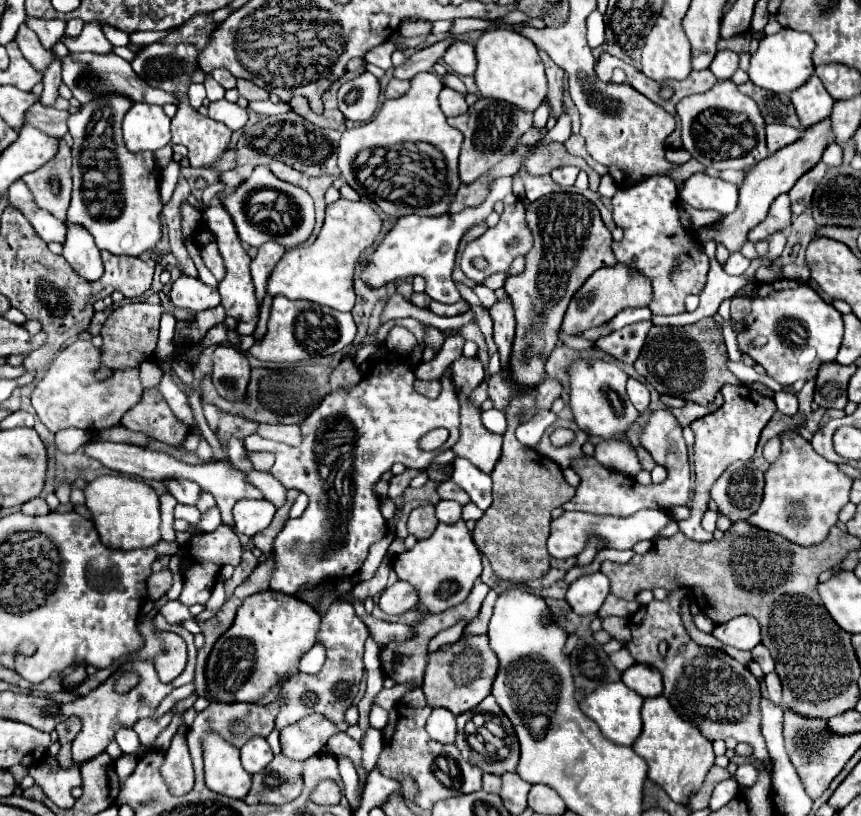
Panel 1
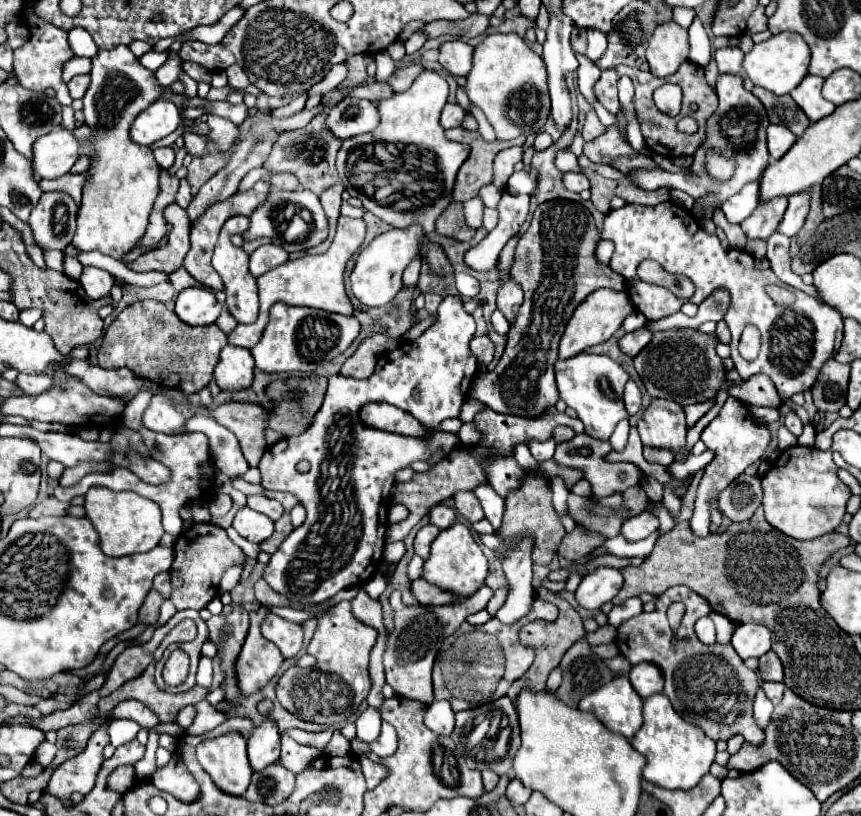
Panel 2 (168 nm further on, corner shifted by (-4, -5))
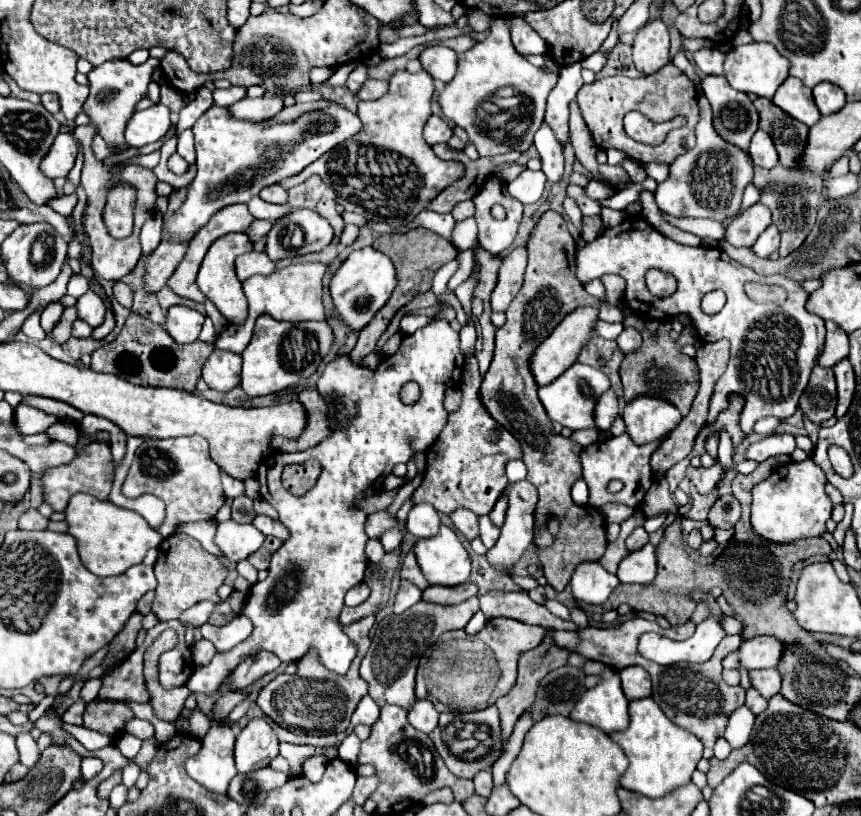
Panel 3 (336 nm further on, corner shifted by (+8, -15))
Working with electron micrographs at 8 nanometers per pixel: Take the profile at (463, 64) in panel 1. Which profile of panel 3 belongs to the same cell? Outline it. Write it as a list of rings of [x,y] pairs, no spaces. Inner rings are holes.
[[[444,45],[424,47],[420,53],[422,67],[440,83],[450,83],[456,73],[456,53]]]

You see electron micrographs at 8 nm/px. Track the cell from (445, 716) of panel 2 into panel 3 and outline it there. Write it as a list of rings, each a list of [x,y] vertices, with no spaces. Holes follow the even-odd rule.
[[[416,699],[416,703],[408,711],[408,721],[414,729],[422,733],[432,733],[438,725],[438,713],[428,699]]]

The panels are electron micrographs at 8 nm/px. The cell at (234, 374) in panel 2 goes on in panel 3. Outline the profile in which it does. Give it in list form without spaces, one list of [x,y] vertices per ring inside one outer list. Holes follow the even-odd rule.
[[[214,349],[202,367],[202,377],[214,391],[232,391],[240,385],[240,355]]]

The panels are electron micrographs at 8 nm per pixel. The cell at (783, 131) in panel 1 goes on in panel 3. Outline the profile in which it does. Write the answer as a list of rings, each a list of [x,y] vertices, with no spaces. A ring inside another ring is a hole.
[[[760,129],[752,137],[748,153],[752,155],[752,161],[758,167],[772,169],[778,163],[778,153],[776,153],[776,148],[774,147],[774,143],[772,143],[772,139],[770,139],[770,135],[764,133],[764,131],[760,131]]]

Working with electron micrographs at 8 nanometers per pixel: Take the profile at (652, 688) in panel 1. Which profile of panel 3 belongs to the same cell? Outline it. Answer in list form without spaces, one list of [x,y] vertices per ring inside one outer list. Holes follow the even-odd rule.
[[[632,665],[632,667],[622,669],[622,671],[620,671],[620,677],[622,677],[624,695],[626,695],[628,701],[642,699],[642,697],[650,697],[652,683],[650,683],[648,671],[644,671],[644,669],[638,667],[638,665]]]

